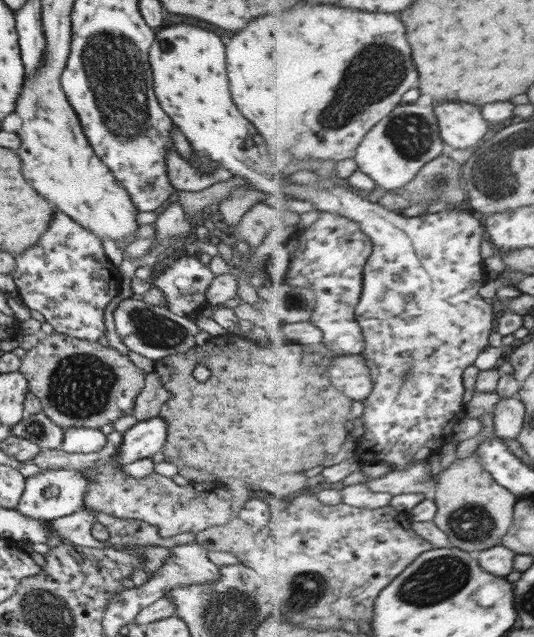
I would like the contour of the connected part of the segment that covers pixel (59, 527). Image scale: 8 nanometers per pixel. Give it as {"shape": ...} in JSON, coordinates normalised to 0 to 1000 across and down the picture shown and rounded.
{"shape":[[[154,797],[133,808],[120,808],[107,815],[86,816],[90,830],[109,845],[109,851],[127,851],[155,859],[199,859],[199,852],[178,846],[172,827],[180,818],[180,799]]]}

